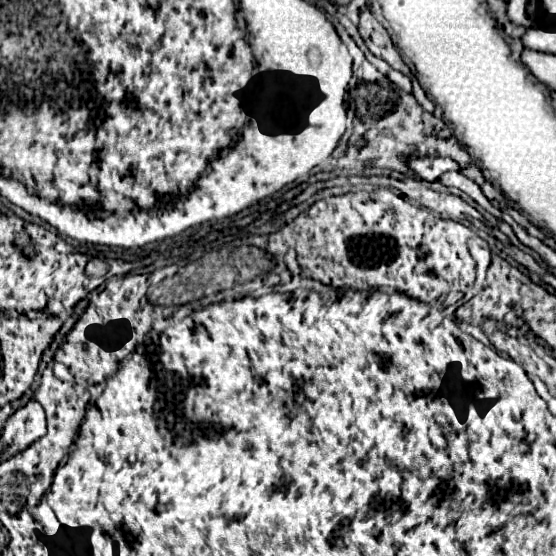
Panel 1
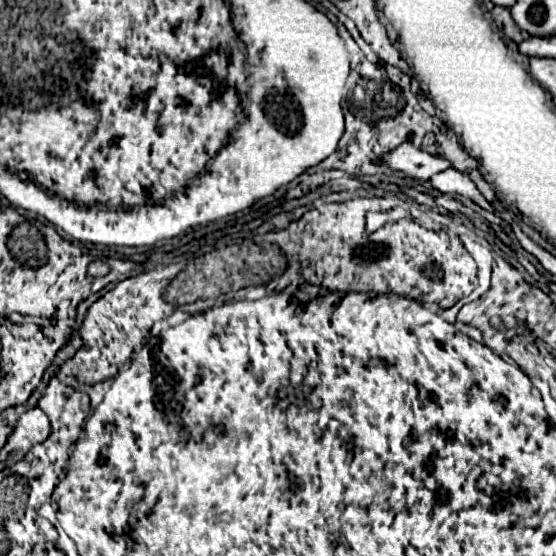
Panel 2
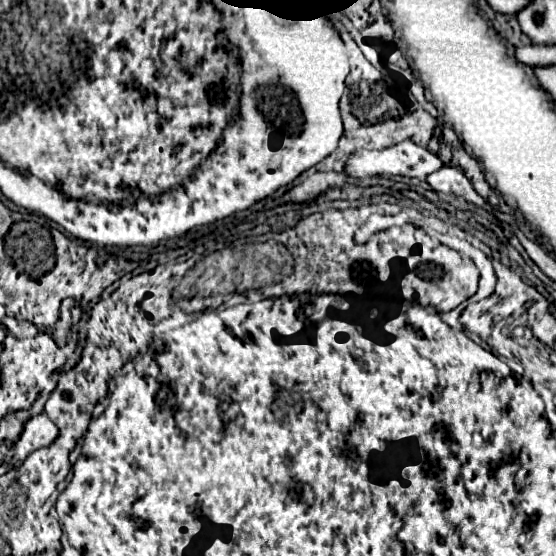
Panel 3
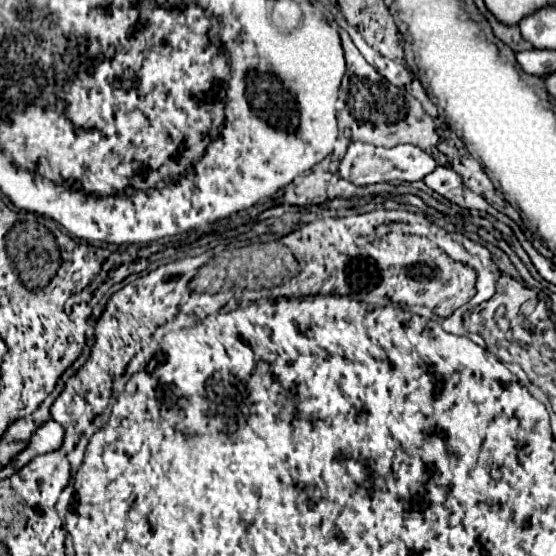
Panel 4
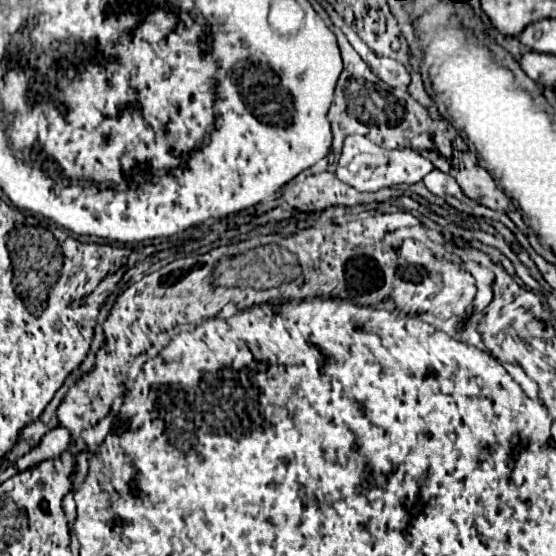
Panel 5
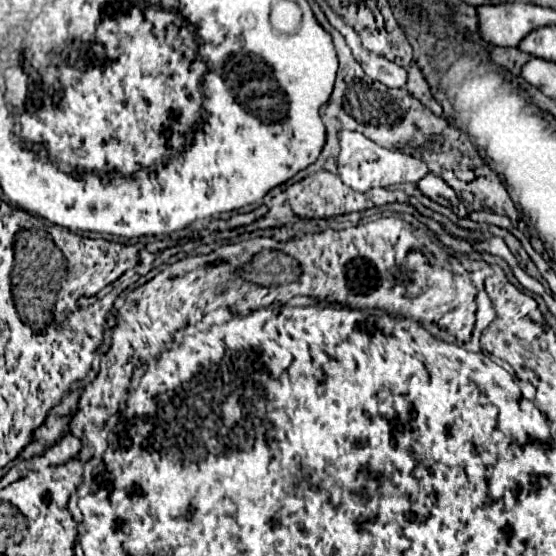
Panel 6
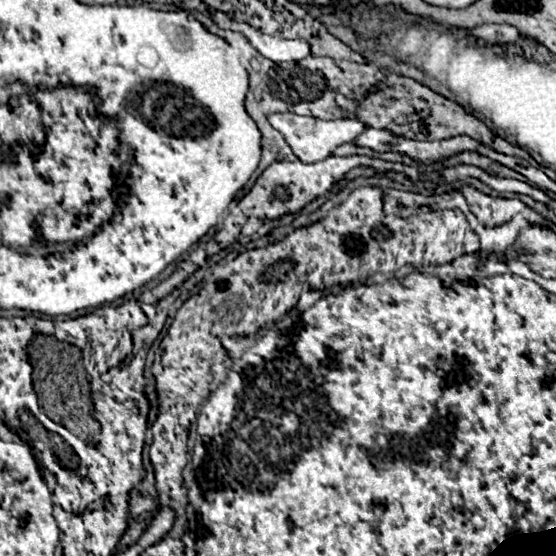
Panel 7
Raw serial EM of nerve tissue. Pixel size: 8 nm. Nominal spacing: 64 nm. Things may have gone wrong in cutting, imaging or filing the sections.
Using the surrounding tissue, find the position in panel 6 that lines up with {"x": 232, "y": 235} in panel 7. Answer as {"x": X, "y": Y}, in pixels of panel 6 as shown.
{"x": 253, "y": 220}

